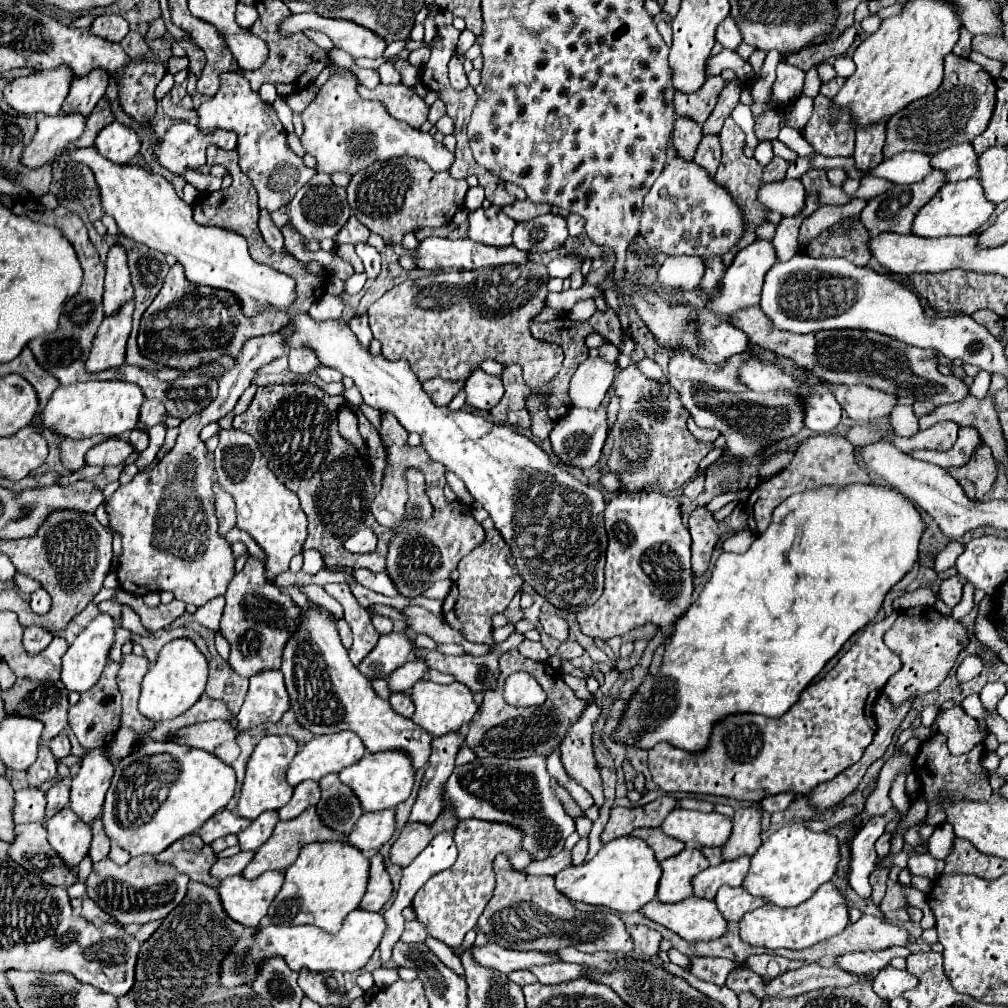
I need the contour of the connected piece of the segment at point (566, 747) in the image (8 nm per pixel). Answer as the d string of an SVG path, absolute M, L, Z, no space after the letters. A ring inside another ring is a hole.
M589 704L581 714L581 720L577 720L573 728L569 728L569 736L565 736L561 744L561 762L565 766L565 772L595 798L597 808L601 808L605 802L603 780L591 742L593 724L599 720L599 716L601 708L597 704Z

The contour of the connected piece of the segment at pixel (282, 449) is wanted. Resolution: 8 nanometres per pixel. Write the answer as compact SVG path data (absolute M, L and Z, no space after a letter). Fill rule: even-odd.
M267 384L259 386L249 408L233 418L233 428L243 430L255 438L261 454L265 456L271 472L297 494L303 512L309 520L309 534L303 548L315 548L321 552L327 566L351 566L369 568L371 572L383 572L387 560L387 548L393 532L379 526L369 512L369 504L381 490L381 480L387 466L387 452L381 444L379 432L355 410L359 418L359 432L369 448L371 468L365 468L355 446L345 442L333 420L339 408L345 406L343 396L329 396L319 386L303 384ZM371 528L377 532L379 548L373 554L351 554L343 548L343 538L349 530Z

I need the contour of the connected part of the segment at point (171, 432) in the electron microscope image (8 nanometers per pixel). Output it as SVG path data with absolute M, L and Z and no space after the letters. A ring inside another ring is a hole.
M169 428L167 430L167 436L165 436L165 442L163 442L163 448L157 452L157 460L161 460L175 444L175 438L177 438L177 428Z

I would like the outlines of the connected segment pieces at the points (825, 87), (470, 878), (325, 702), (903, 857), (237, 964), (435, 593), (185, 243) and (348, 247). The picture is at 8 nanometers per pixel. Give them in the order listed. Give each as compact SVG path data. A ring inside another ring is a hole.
M835 76L833 80L829 80L829 82L821 84L821 94L823 94L823 96L827 96L827 98L835 98L835 96L837 96L837 92L841 90L841 86L843 86L843 84L845 84L845 78Z
M477 818L461 820L453 832L459 858L457 862L437 872L427 880L427 884L415 894L413 898L413 910L417 914L417 920L425 922L427 932L445 942L451 948L461 946L463 936L467 930L475 928L477 918L481 916L485 904L491 900L495 890L495 874L493 874L493 858L501 852L515 854L523 850L523 830L507 824L507 822L487 822Z
M297 586L283 588L295 604L303 608L303 622L289 646L283 652L281 672L285 676L285 686L291 698L291 710L303 728L313 734L333 734L339 730L355 732L369 752L381 752L387 748L401 748L411 752L415 768L421 768L431 752L431 738L423 728L417 728L413 720L397 714L387 700L379 698L367 678L353 666L341 644L339 632L331 612L307 602Z
M901 852L901 854L895 856L895 860L893 860L893 868L891 868L891 872L889 872L889 878L891 878L893 882L897 882L897 874L907 866L907 860L909 860L909 856L907 856L905 852Z
M353 910L345 924L337 934L329 934L315 926L263 926L257 936L245 936L235 946L233 952L223 960L221 964L221 984L237 986L237 984L249 984L259 968L259 962L269 956L283 956L293 970L309 968L313 972L327 972L327 970L339 970L339 972L355 972L361 970L371 954L377 950L383 934L387 930L385 918L381 912L369 912L369 910Z
M441 580L441 582L437 582L431 590L427 590L423 596L427 596L427 598L437 598L437 600L443 600L447 594L449 594L449 588L451 588L451 580Z
M67 144L65 152L71 160L83 162L93 170L103 210L115 218L119 232L153 250L173 254L183 264L187 280L193 284L233 292L241 300L247 316L259 314L269 304L275 308L287 308L293 302L295 280L291 276L253 262L247 250L247 240L235 230L229 232L219 226L197 224L191 206L177 196L175 186L161 174L153 174L139 164L115 164L101 156L95 146L77 148L75 144Z
M341 244L338 246L337 254L345 261L348 261L353 266L355 273L364 272L364 266L355 252L355 246L352 244Z

